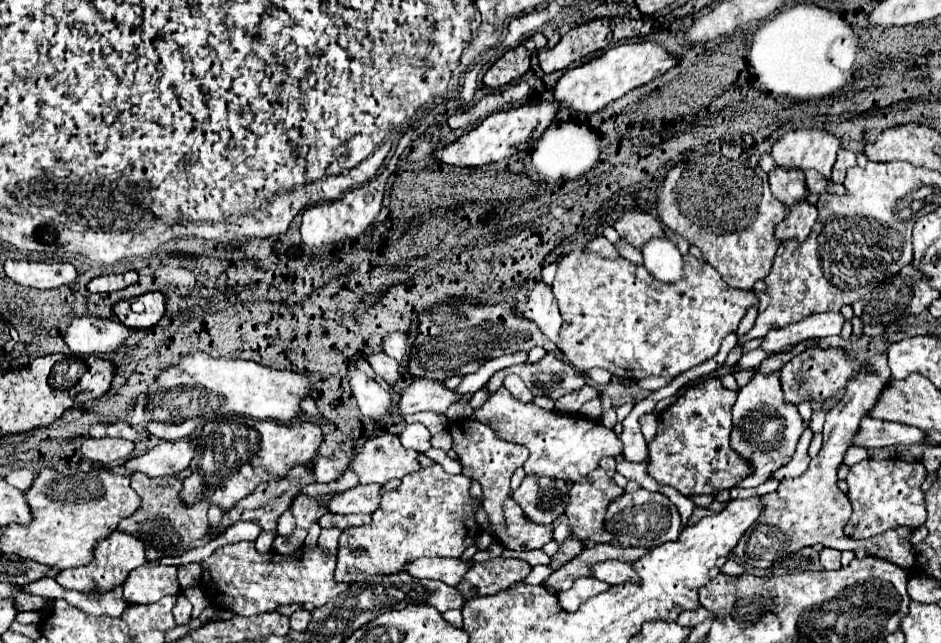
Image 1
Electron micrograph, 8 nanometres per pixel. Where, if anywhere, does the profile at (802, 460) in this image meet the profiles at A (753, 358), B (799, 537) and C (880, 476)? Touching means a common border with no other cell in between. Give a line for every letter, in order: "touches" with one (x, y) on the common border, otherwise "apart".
A: apart
B: touches (799, 475)
C: apart

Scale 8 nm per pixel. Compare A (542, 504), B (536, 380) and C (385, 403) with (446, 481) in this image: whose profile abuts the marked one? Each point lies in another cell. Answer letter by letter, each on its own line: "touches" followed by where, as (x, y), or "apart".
A: apart
B: apart
C: apart

